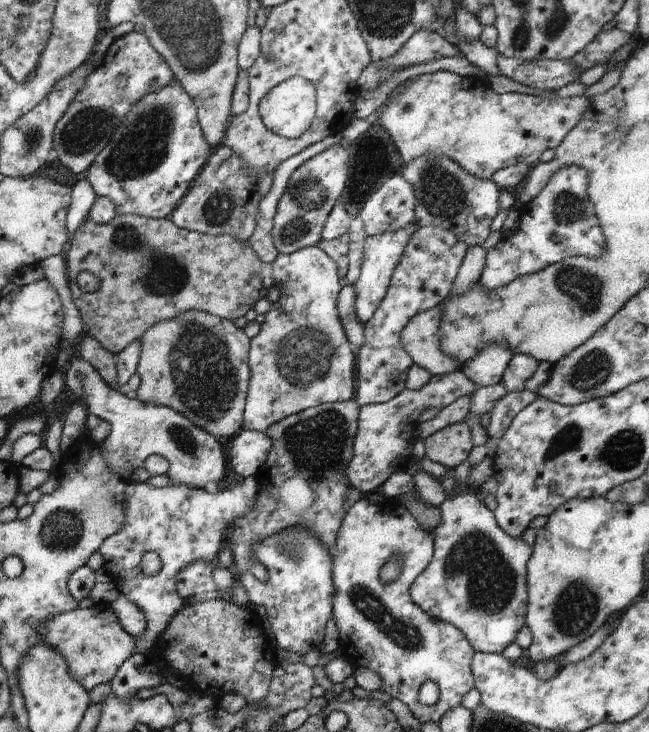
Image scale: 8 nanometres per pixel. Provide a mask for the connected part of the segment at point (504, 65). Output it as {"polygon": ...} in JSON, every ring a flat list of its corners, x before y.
{"polygon":[[497,52,499,74,526,84,532,88,557,91,562,86,579,79,580,73,575,72,573,64,568,61,552,59,520,60,505,57]]}

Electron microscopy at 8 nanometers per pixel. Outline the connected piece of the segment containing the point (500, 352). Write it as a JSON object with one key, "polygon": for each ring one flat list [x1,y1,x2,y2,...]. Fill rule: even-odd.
{"polygon":[[488,344,485,349,481,349,471,361,468,361,461,370,478,387,487,387,501,382,504,371,512,360,513,352,505,345]]}

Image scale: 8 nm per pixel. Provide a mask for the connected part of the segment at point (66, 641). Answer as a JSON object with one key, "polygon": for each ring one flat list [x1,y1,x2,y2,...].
{"polygon":[[98,603,86,609,78,607,68,612,52,615,51,619,48,619,46,623,40,623,37,626,37,630,42,636,40,644,48,645,50,648,55,649,57,653,60,653,60,656,63,656,66,661,67,669,71,673,71,677,88,692,99,684,110,683,118,668,135,651,133,636,130,636,117,623,116,615,106,607,107,605,105,603]]}

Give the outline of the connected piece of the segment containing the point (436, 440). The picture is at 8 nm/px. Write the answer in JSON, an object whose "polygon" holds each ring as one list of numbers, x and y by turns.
{"polygon":[[456,423,425,438,425,456,448,469,455,469,469,458,473,444,468,424]]}

